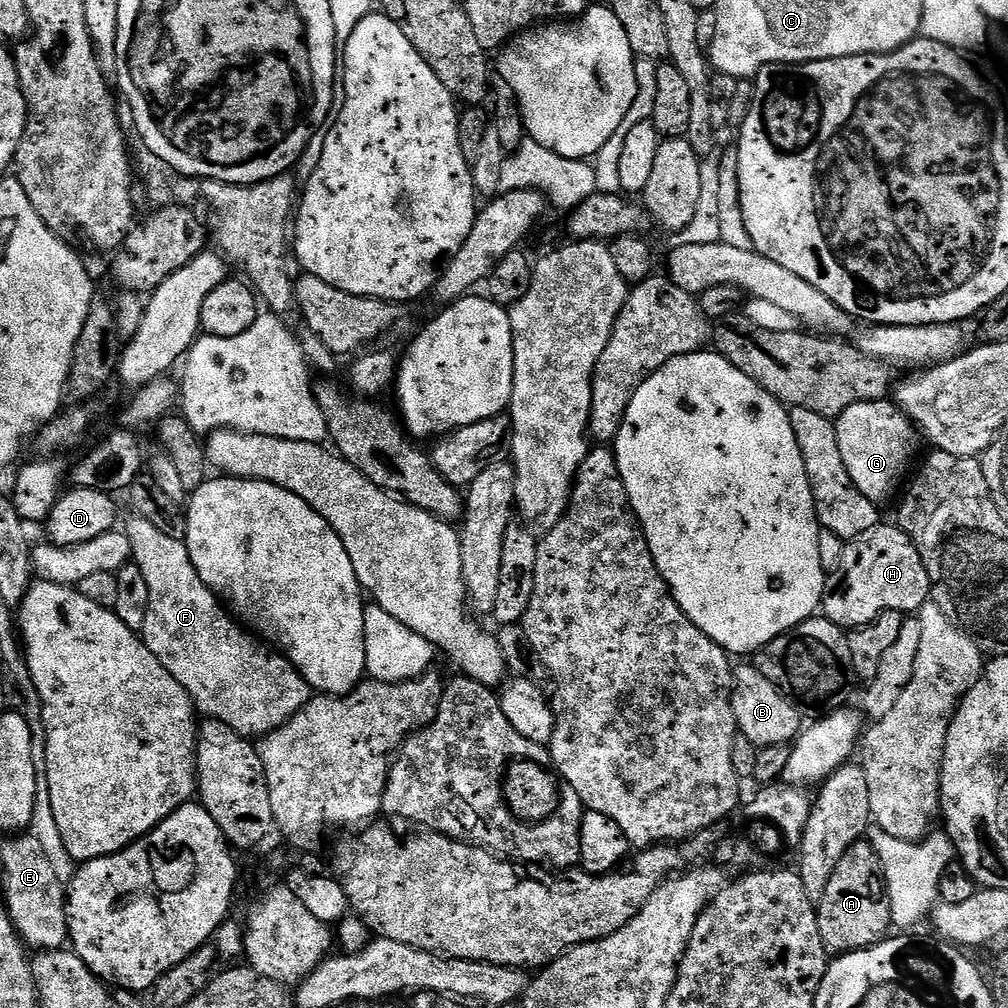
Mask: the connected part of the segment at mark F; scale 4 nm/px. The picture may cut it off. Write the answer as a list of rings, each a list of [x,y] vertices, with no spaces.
[[[130,516],[126,531],[132,547],[132,560],[142,570],[146,586],[150,589],[150,606],[146,610],[146,622],[142,629],[142,639],[150,654],[154,654],[154,658],[158,658],[158,662],[162,662],[162,666],[166,666],[166,670],[178,678],[201,717],[222,722],[239,736],[269,736],[290,722],[290,718],[294,718],[294,714],[298,714],[298,710],[302,710],[302,706],[306,706],[314,695],[306,678],[302,678],[287,656],[257,638],[251,631],[245,630],[233,619],[229,609],[222,606],[220,597],[208,589],[202,578],[198,578],[198,570],[194,570],[194,562],[190,562],[185,541],[175,541],[142,516]]]

